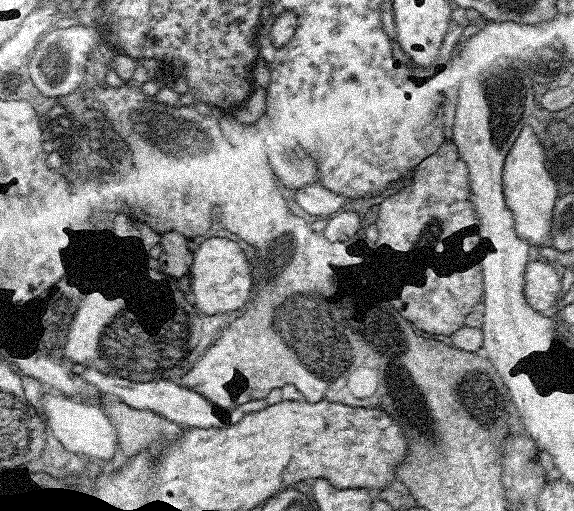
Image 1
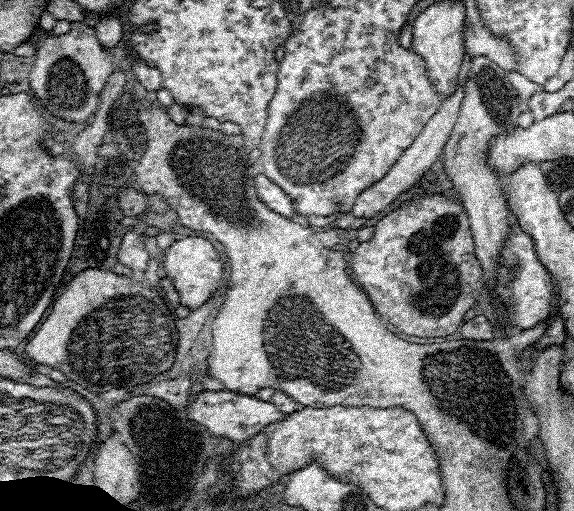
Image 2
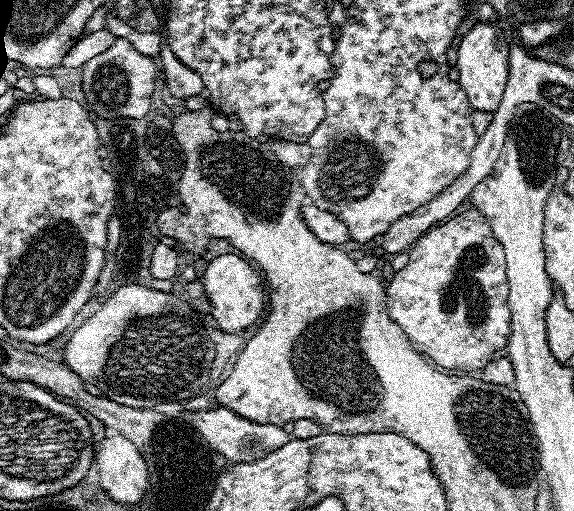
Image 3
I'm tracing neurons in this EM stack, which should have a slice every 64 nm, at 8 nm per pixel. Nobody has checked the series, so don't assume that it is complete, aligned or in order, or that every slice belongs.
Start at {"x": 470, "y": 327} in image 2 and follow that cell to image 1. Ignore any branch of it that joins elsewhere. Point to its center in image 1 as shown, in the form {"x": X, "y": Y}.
{"x": 470, "y": 339}

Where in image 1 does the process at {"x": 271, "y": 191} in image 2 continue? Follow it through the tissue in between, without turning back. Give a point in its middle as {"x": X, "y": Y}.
{"x": 315, "y": 200}

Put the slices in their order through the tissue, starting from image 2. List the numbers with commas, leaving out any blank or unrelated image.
2, 3, 1

